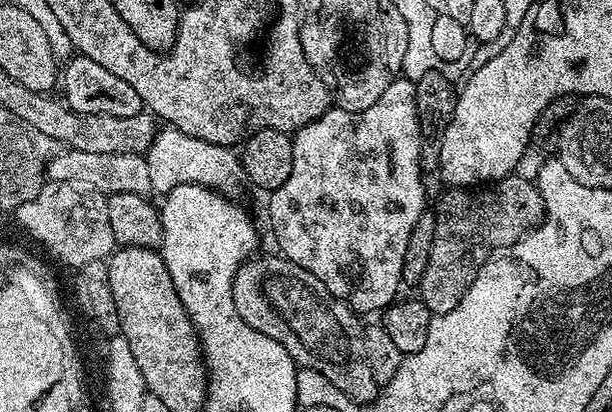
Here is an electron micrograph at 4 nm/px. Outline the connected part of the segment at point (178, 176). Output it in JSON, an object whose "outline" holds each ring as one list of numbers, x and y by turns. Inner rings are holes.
{"outline":[[164,128,156,139,148,145,144,154,146,168,150,170,150,184,153,191,159,186,168,186,172,190,182,184,198,184,210,190,218,190,225,195,235,195,240,182,245,181,244,168,240,164,240,155,227,146,215,146,206,140,188,136,186,132]]}

